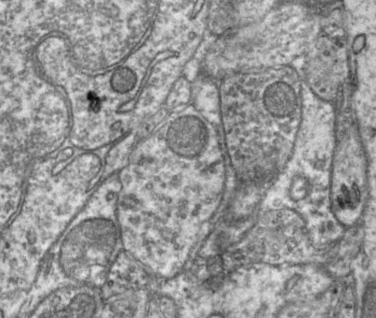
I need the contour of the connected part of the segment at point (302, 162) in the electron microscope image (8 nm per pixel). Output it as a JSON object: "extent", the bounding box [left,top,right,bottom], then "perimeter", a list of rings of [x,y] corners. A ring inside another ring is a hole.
{"extent":[256,79,346,249],"perimeter":[[[302,79],[301,122],[291,157],[275,178],[266,184],[256,211],[256,214],[261,214],[281,208],[295,210],[304,219],[309,238],[318,249],[338,242],[346,230],[336,218],[331,202],[332,163],[337,146],[336,114],[334,103],[319,98],[307,79]]]}

